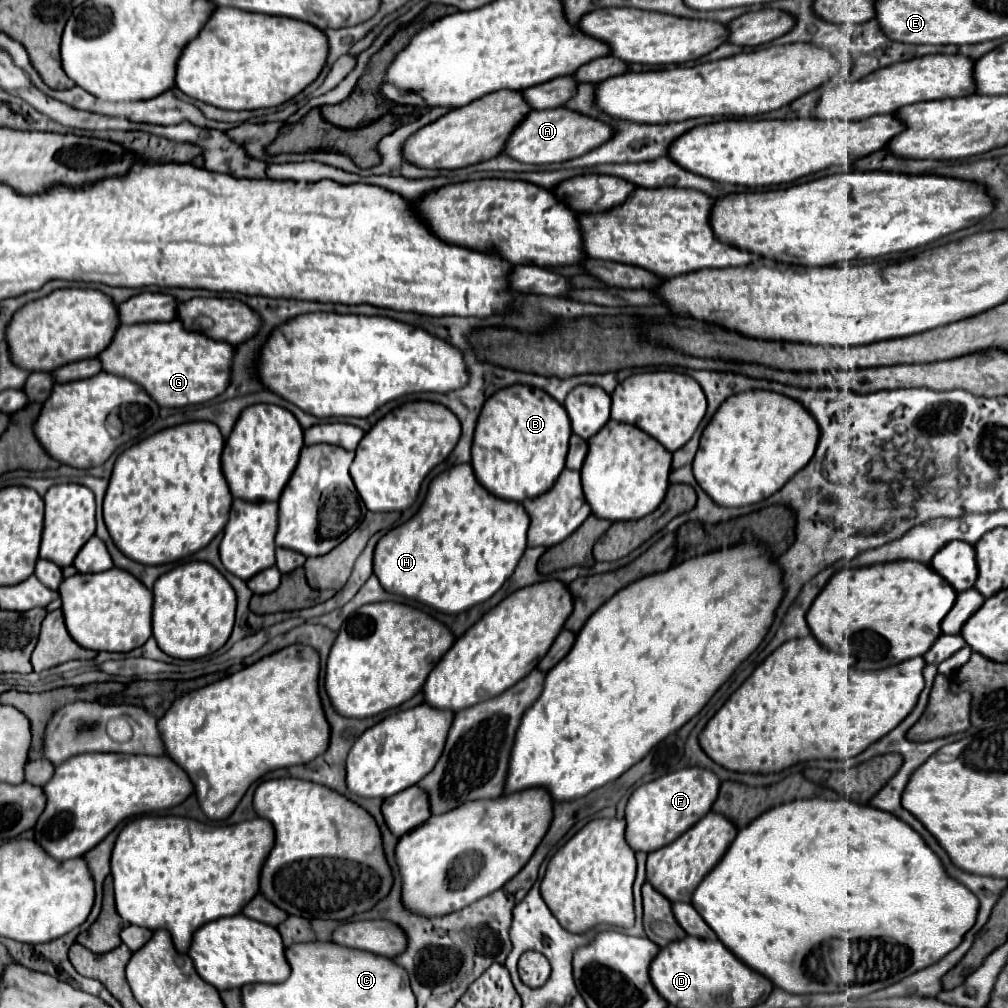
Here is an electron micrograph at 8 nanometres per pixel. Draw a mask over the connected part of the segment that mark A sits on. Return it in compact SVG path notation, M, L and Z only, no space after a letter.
M553 108L553 110L531 110L521 124L511 132L511 136L505 142L505 148L501 154L523 162L523 164L553 164L553 162L565 162L573 160L577 156L583 156L583 152L589 152L591 148L597 148L607 138L611 138L611 128L599 120L587 118L583 114L571 112L567 108Z

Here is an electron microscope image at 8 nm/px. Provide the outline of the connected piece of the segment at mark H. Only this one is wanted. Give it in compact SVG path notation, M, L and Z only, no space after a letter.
M459 464L435 476L419 512L377 542L373 572L387 592L417 600L445 614L467 612L489 600L511 578L527 548L527 528L529 516L521 504L491 496L477 482L471 464Z

